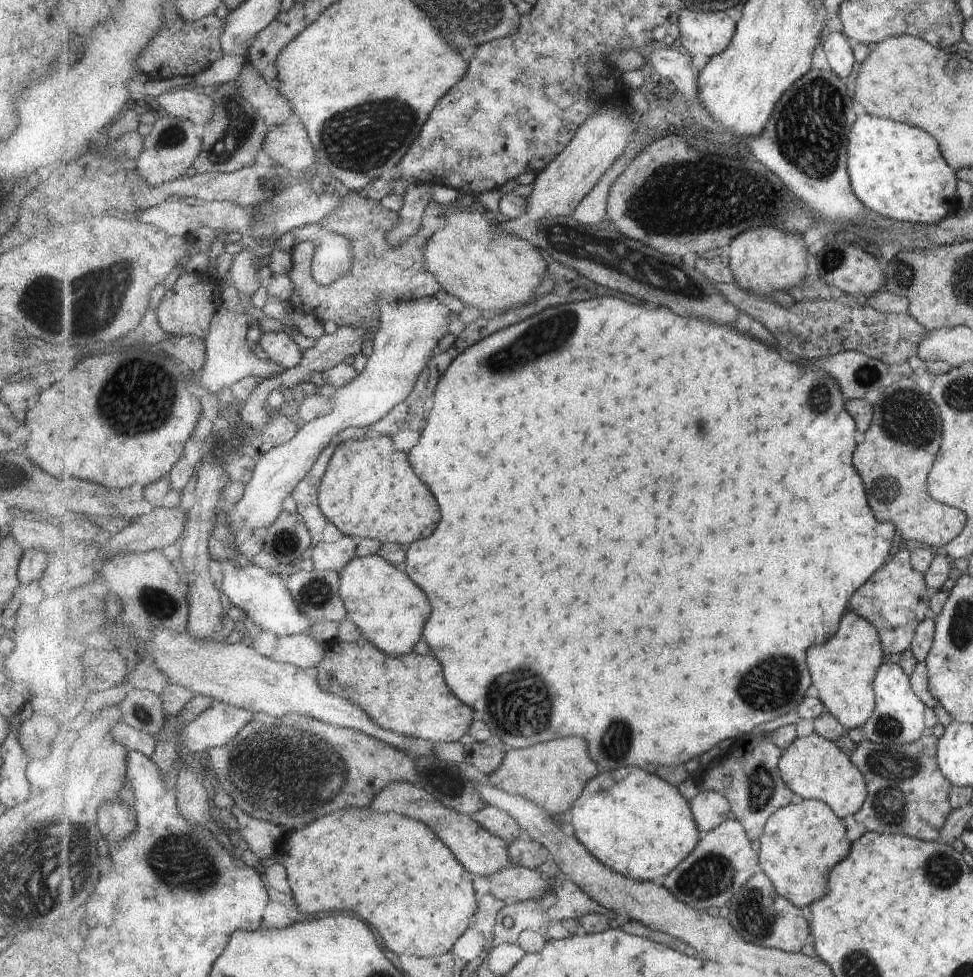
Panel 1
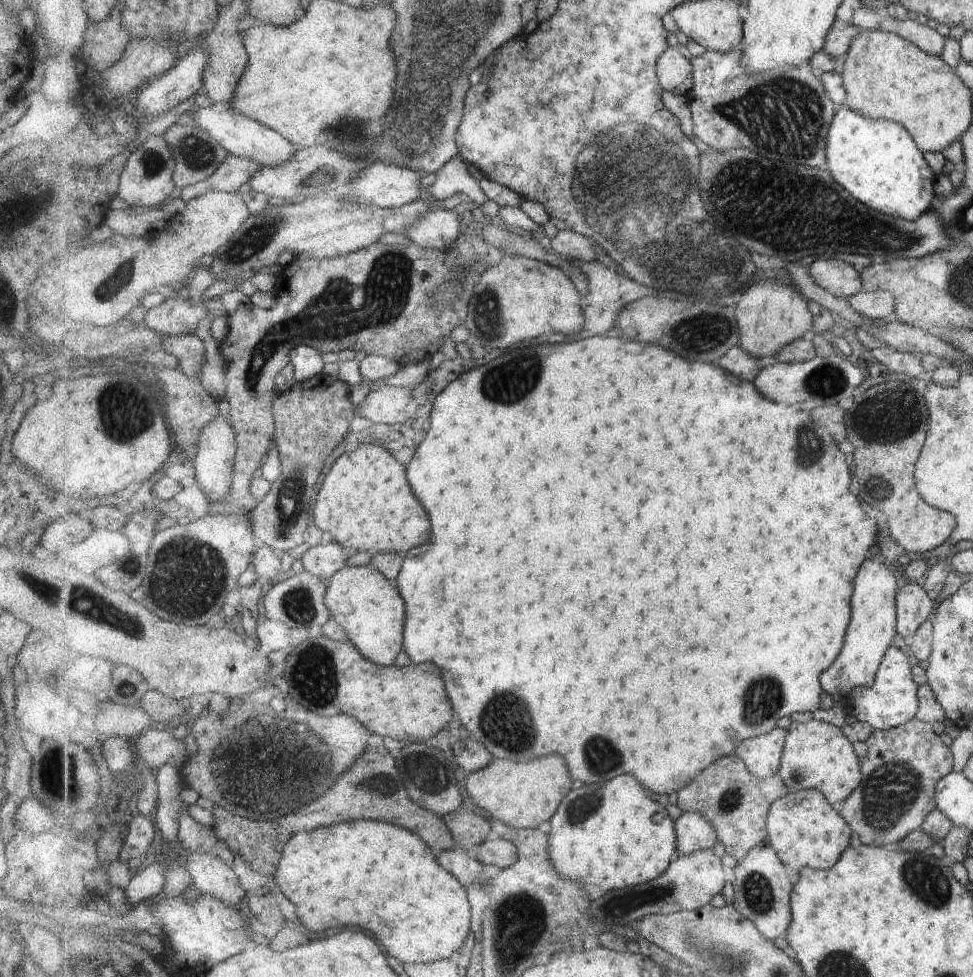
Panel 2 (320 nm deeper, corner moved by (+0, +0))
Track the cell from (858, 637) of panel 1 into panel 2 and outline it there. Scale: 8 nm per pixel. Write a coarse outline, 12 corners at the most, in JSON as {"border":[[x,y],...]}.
{"border":[[877,555],[853,579],[842,653],[821,676],[843,703],[870,687],[895,634],[895,578]]}

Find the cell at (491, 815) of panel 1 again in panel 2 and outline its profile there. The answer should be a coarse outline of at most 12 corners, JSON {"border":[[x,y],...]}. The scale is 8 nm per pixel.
{"border":[[465,807],[445,815],[456,846],[487,841],[492,830],[484,814]]}

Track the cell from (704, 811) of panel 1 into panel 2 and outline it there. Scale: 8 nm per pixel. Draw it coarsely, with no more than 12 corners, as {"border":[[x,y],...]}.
{"border":[[699,813],[676,820],[677,856],[715,848],[718,836]]}

